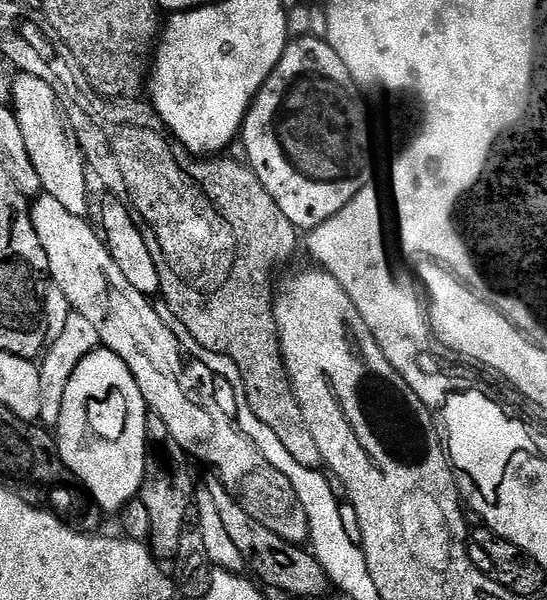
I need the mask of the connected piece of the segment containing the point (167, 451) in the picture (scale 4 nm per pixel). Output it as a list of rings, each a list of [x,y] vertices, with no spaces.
[[[149,415],[148,457],[138,498],[146,502],[146,511],[150,514],[150,538],[147,543],[157,561],[175,561],[180,545],[185,543],[184,523],[190,520],[190,509],[194,504],[191,466],[193,467],[188,453],[182,450],[182,446],[178,446],[178,441],[174,439],[174,434],[170,434],[166,422]]]

